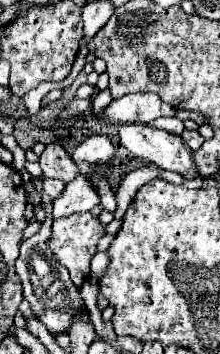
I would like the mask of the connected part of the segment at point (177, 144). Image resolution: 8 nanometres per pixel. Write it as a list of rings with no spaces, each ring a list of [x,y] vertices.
[[[119,123],[117,135],[119,145],[141,159],[147,159],[147,163],[157,163],[161,169],[169,171],[179,171],[185,179],[197,175],[193,151],[179,135],[147,127],[145,123]]]

